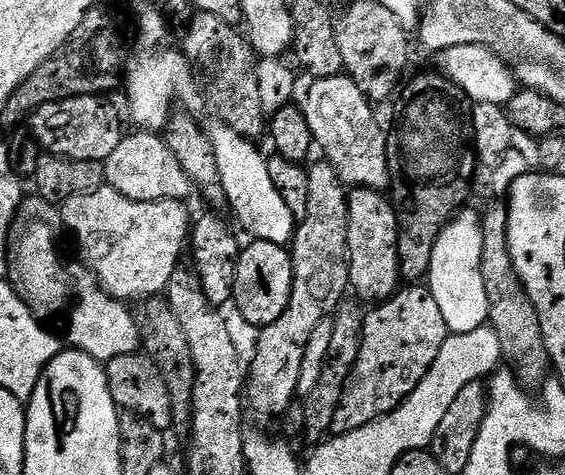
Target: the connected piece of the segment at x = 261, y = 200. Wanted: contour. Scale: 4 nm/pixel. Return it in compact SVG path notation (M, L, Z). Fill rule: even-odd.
M225 126L210 128L208 135L216 152L216 166L220 166L220 178L226 191L226 202L229 211L234 211L238 219L237 227L250 235L254 240L263 240L283 246L289 245L294 238L296 218L288 206L284 206L284 198L280 198L280 190L272 186L272 178L268 175L267 157L261 156L254 149L255 145L245 136L238 136L236 130Z

